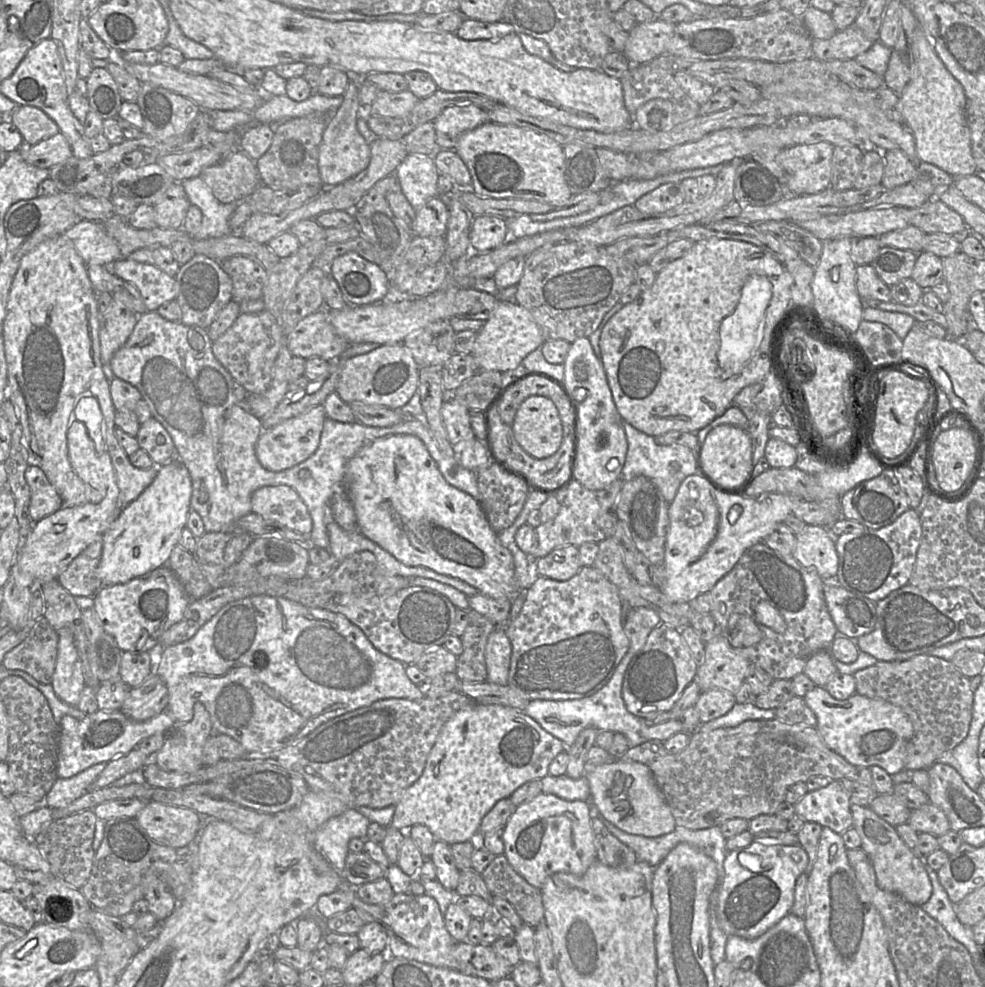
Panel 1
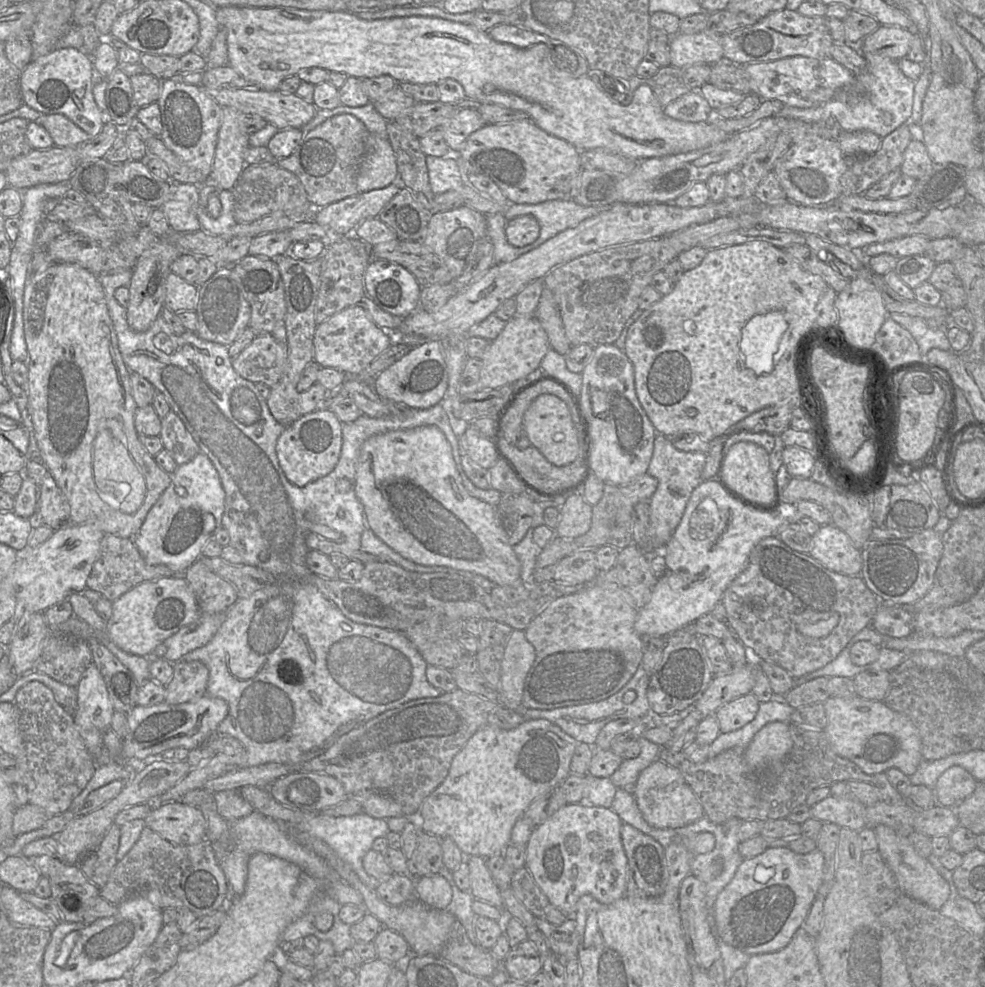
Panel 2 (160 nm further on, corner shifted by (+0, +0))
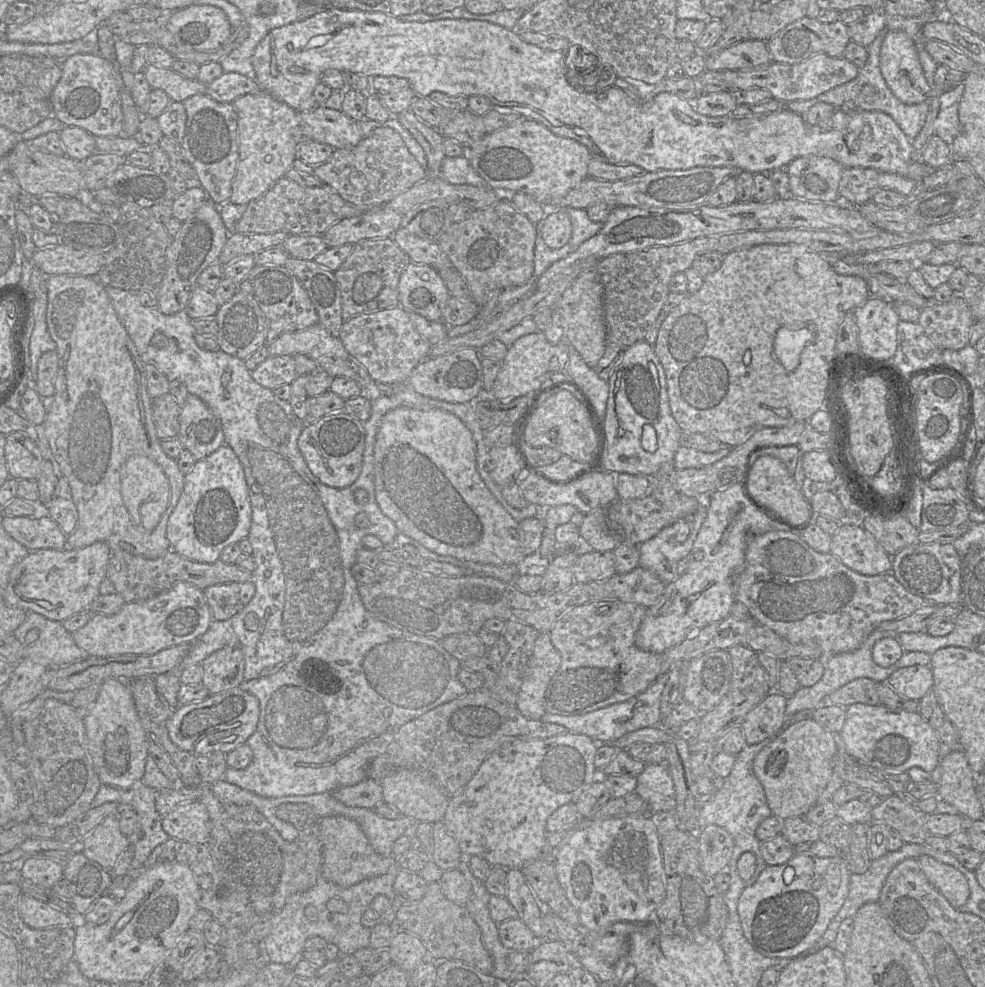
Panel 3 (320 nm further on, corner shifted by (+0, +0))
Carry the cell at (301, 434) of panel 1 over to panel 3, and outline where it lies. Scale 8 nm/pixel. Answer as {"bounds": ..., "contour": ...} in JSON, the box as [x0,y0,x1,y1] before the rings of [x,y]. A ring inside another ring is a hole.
{"bounds":[298,411,364,488],"contour":[[[344,411],[324,416],[314,424],[305,426],[299,436],[298,447],[310,471],[322,484],[333,488],[348,488],[362,470],[364,422]]]}

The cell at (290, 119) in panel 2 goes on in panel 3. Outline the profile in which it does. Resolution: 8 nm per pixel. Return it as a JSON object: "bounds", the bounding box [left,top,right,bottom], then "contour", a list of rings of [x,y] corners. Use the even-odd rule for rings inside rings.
{"bounds":[298,105,365,149],"contour":[[[318,105],[311,111],[298,112],[300,120],[301,137],[312,141],[321,142],[332,146],[334,149],[342,149],[356,146],[365,137],[359,125],[354,119],[343,112]]]}

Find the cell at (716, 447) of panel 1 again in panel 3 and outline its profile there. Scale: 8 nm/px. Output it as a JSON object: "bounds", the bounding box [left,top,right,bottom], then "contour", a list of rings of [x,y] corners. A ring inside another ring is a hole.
{"bounds":[745,456,812,528],"contour":[[[760,456],[749,467],[745,484],[749,493],[771,509],[779,518],[797,528],[804,528],[812,520],[811,505],[788,472],[785,464],[773,456]]]}

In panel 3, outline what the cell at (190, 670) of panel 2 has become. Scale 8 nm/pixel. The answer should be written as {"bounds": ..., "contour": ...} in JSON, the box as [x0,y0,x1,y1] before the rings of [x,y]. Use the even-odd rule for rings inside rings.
{"bounds":[201,646,244,694],"contour":[[[225,646],[201,662],[201,684],[210,694],[239,688],[244,676],[244,653],[238,646]]]}

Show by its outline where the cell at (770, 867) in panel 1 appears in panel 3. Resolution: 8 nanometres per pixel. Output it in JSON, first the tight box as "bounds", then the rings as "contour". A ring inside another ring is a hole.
{"bounds":[737,853,851,960],"contour":[[[796,853],[787,863],[783,865],[766,866],[760,873],[756,882],[753,885],[745,888],[738,900],[737,912],[739,915],[739,920],[741,923],[744,936],[757,952],[768,958],[780,960],[793,960],[798,957],[808,955],[807,951],[813,948],[815,944],[822,938],[822,936],[827,931],[831,921],[835,918],[835,916],[842,908],[848,896],[850,877],[851,872],[847,868],[847,865],[844,862],[844,860],[840,857],[818,858],[811,854]]]}

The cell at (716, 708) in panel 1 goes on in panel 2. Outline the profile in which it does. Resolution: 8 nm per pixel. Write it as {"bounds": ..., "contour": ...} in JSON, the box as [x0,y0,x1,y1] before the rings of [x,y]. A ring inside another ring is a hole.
{"bounds":[713,693,759,733],"contour":[[[750,693],[724,704],[713,716],[722,733],[732,732],[751,722],[755,718],[759,706],[758,699]]]}

